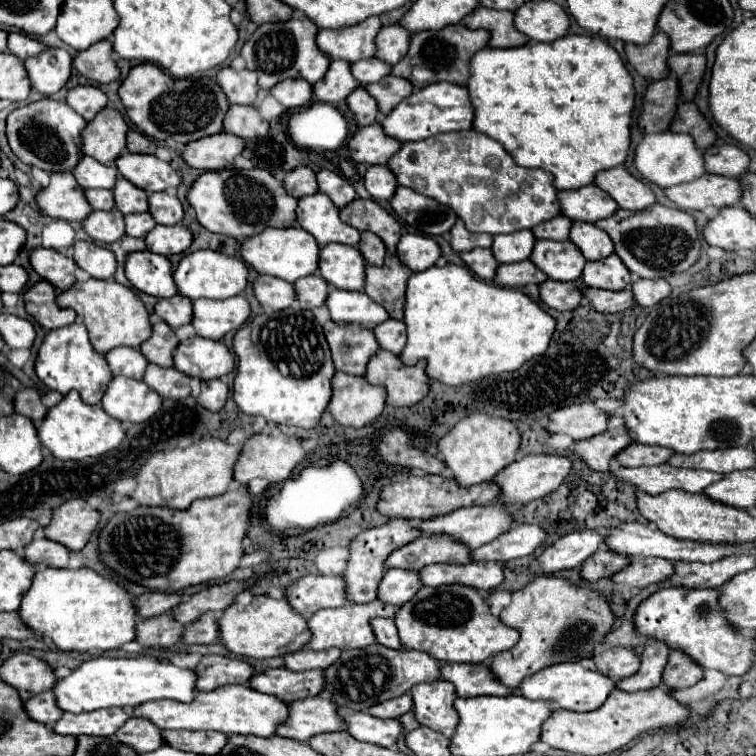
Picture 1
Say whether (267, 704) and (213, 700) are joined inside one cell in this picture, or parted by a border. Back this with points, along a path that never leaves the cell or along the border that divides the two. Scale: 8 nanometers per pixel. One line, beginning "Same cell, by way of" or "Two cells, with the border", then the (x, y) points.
Same cell, by way of (240, 705)

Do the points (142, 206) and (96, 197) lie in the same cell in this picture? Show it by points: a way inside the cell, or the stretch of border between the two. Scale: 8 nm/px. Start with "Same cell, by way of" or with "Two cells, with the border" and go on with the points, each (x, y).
Two cells, with the border (112, 190), (115, 201), (115, 209)

